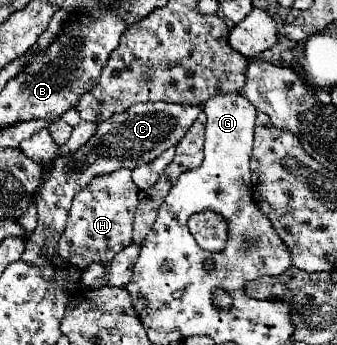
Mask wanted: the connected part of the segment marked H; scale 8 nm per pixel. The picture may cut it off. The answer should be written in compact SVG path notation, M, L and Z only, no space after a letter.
M117 169L107 175L93 177L93 181L73 197L73 205L69 209L67 227L61 233L57 253L61 259L85 269L89 263L99 261L107 263L119 253L125 245L131 245L131 229L133 215L137 209L139 189L131 181L129 169Z

